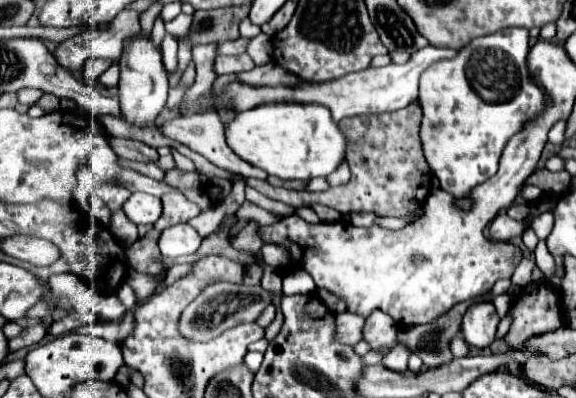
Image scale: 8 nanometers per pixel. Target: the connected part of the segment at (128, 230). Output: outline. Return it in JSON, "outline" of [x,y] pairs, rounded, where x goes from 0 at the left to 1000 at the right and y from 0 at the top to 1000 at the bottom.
{"outline":[[[207,530],[203,540],[196,535],[193,540],[193,590],[196,595],[203,595],[217,621],[224,621],[224,616],[231,616],[241,595],[238,595],[238,565],[234,560],[227,560],[217,540],[214,540],[214,530]]]}

